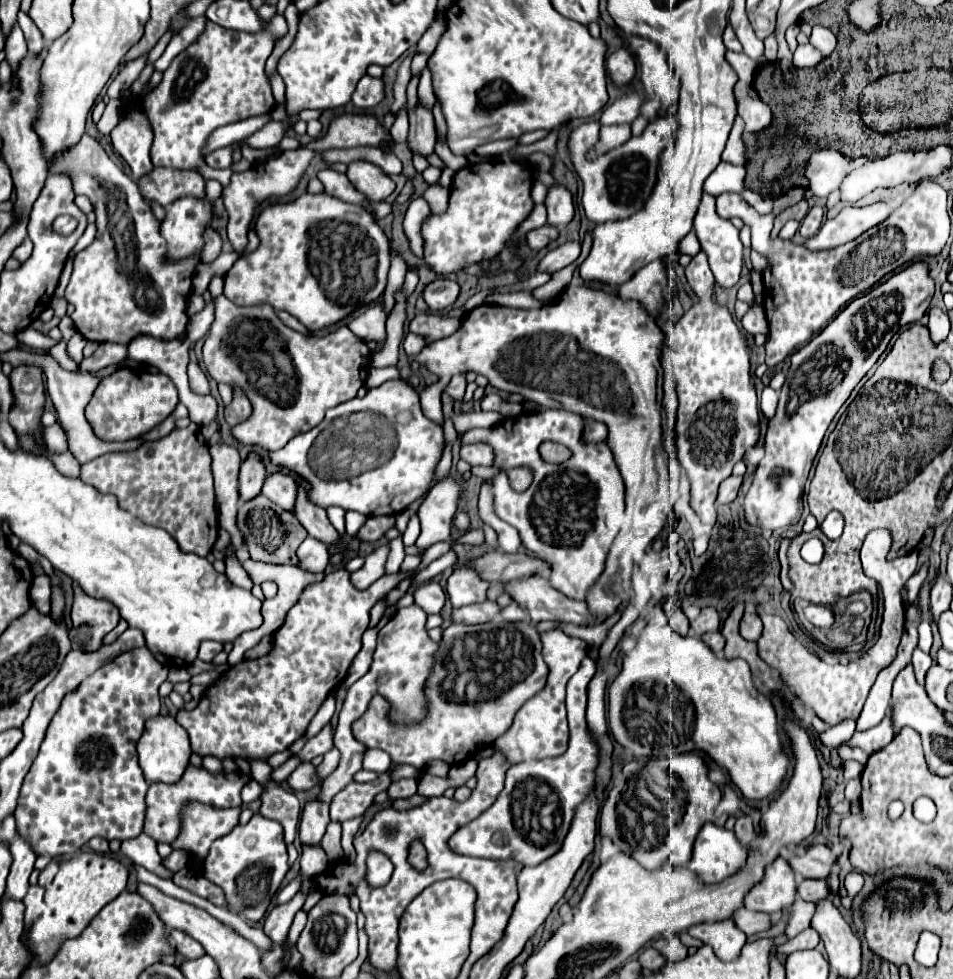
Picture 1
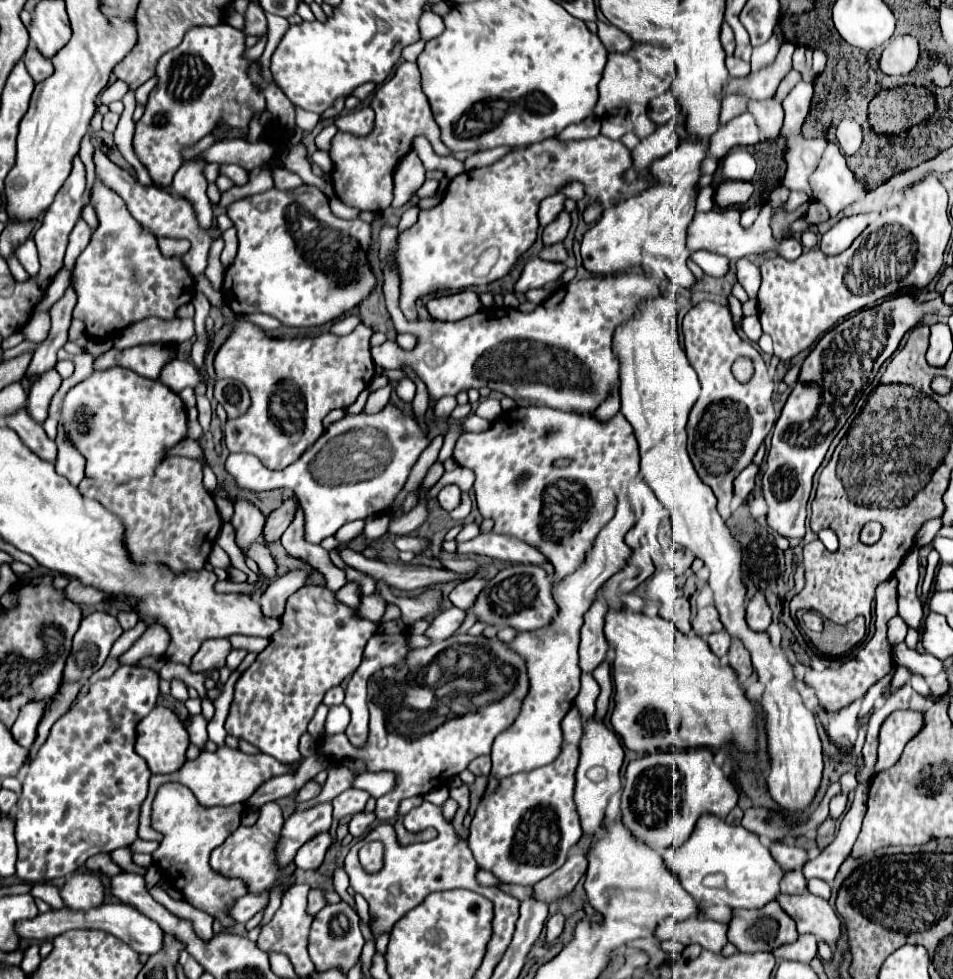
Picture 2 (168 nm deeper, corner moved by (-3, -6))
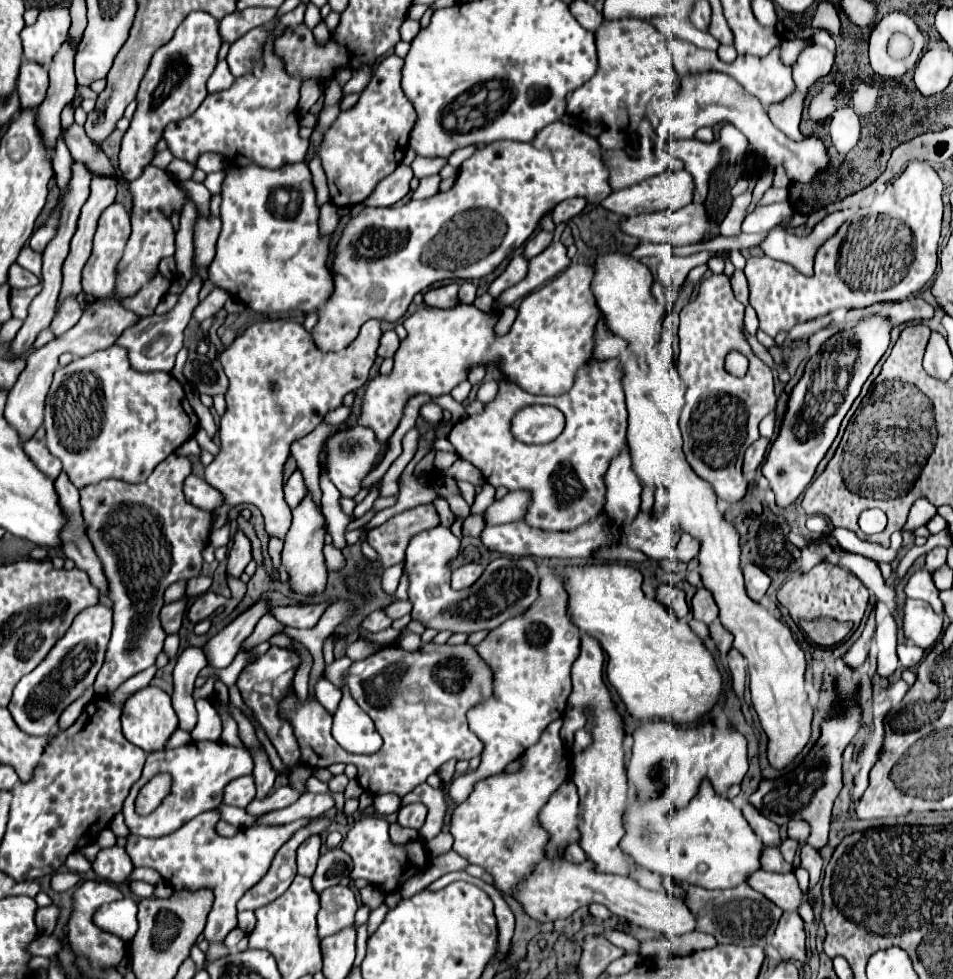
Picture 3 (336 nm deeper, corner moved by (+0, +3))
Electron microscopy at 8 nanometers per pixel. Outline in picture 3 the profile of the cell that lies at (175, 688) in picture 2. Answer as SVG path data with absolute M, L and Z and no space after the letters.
M178 634L168 635L164 641L163 651L167 654L169 659L176 656L180 644Z

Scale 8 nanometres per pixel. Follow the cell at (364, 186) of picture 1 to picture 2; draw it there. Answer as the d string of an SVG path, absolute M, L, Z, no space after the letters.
M411 62L399 64L395 74L375 90L371 108L375 110L373 132L365 138L339 132L333 138L329 154L335 164L333 186L335 186L337 198L361 210L383 212L393 202L393 170L397 162L405 156L405 152L411 148L411 142L415 136L419 134L427 136L431 146L435 148L435 154L439 156L455 156L455 154L441 144L439 126L433 120L429 100L421 90L421 74L417 64L411 64Z

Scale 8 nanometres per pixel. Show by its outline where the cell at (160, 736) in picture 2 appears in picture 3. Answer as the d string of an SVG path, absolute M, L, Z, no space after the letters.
M144 687L140 691L136 691L134 695L130 695L122 707L122 733L124 737L134 743L136 747L144 749L146 753L150 751L158 751L158 749L164 749L168 737L174 733L174 729L178 727L178 717L172 709L172 703L170 703L170 695L166 695L160 687Z

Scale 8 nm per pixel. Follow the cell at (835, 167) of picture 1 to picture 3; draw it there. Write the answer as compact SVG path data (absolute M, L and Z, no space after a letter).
M796 91L794 95L790 95L790 99L786 99L786 103L776 103L774 107L768 107L768 117L780 131L790 135L790 139L806 139L798 129L802 107L804 95Z

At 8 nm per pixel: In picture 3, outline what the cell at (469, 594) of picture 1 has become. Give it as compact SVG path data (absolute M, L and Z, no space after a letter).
M466 563L458 569L452 571L452 587L454 589L466 589L470 587L480 575L482 575L484 567L480 563Z

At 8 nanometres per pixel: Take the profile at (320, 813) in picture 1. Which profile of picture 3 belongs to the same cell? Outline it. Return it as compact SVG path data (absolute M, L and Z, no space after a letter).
M318 835L306 839L306 843L298 847L298 875L304 875L304 877L314 875L316 861L320 857L320 847L322 847L322 839Z

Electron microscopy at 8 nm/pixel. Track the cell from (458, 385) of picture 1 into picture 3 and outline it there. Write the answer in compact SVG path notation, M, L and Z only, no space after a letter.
M426 403L426 405L420 409L420 417L422 417L424 421L436 425L436 423L442 421L442 409L440 409L438 405L434 405L434 403Z

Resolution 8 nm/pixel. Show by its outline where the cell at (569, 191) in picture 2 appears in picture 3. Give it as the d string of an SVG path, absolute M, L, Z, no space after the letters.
M572 197L572 199L566 199L562 203L558 203L552 211L552 221L554 225L558 223L564 223L564 221L570 221L572 217L576 217L584 207L586 207L586 199L584 197Z

